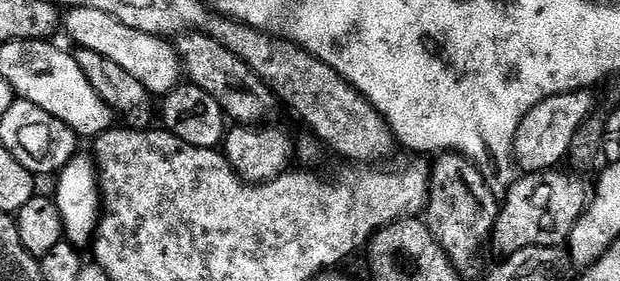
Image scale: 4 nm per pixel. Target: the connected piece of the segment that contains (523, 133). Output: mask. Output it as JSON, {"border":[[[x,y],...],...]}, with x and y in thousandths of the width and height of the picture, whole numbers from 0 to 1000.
{"border":[[[911,331],[905,345],[882,352],[863,377],[835,452],[827,498],[826,555],[834,555],[834,573],[848,619],[890,605],[903,591],[903,573],[915,559],[929,473],[950,427],[950,345],[921,345]]]}

